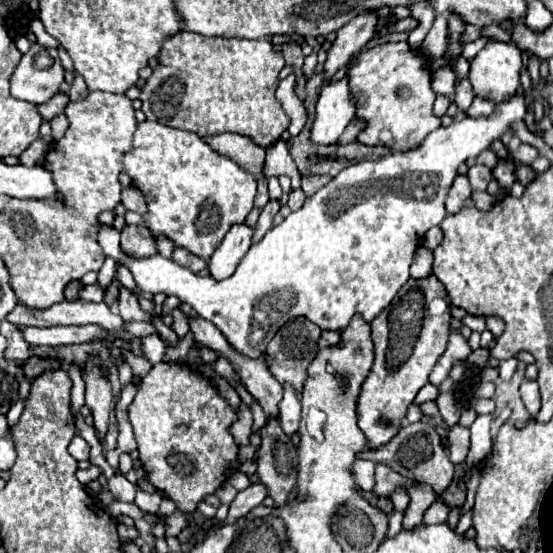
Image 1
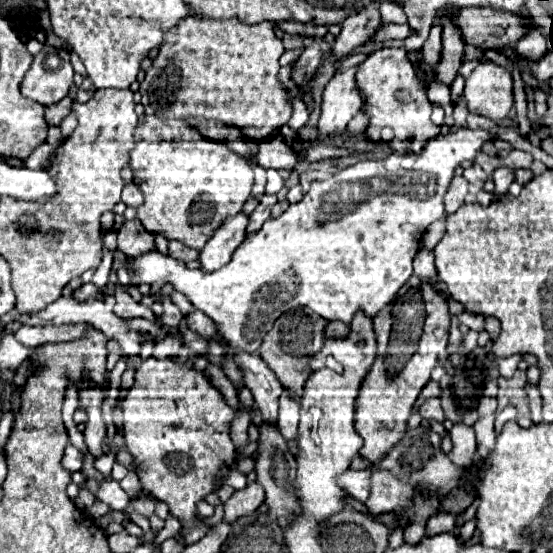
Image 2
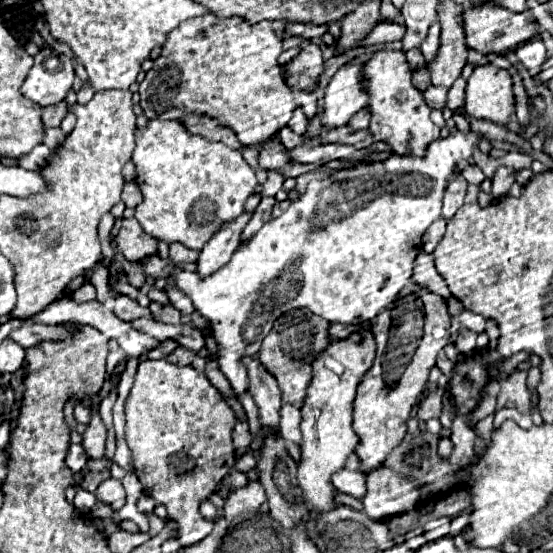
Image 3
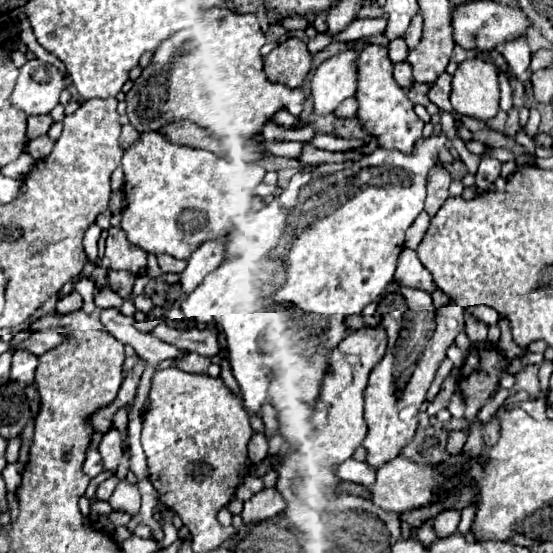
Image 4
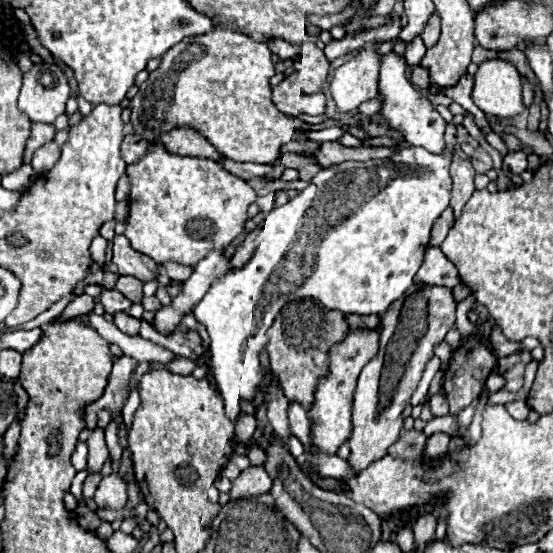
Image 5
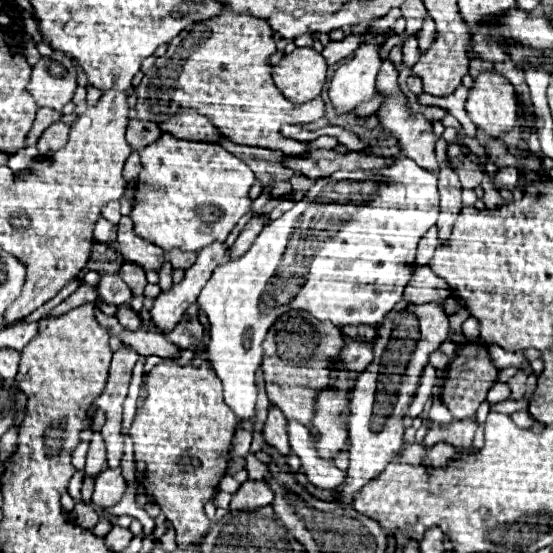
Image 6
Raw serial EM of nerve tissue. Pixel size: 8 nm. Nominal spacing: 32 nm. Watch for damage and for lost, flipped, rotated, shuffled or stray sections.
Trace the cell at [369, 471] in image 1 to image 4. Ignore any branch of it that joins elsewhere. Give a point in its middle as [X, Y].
[355, 472]

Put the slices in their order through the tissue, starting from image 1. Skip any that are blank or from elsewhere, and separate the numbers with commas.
1, 2, 3, 4, 5, 6

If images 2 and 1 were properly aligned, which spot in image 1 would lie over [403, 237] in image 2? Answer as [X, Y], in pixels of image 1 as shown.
[400, 242]

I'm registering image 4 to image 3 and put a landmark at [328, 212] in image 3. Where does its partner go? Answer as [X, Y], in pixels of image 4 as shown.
[313, 205]

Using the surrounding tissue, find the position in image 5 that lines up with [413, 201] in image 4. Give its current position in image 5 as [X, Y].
[440, 193]

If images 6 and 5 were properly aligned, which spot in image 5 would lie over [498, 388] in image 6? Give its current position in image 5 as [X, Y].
[496, 378]

